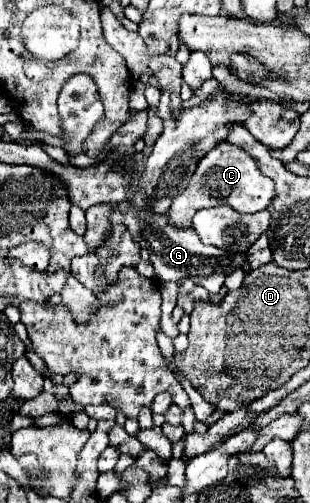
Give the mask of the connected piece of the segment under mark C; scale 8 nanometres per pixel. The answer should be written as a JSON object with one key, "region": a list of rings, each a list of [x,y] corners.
{"region":[[[222,141],[222,145],[216,145],[210,153],[206,153],[206,157],[202,157],[198,169],[190,177],[188,187],[178,197],[174,197],[168,211],[168,221],[178,229],[188,229],[198,209],[224,203],[238,213],[256,213],[266,209],[272,197],[274,197],[274,181],[262,175],[254,157],[250,157],[244,149],[238,149],[236,145]]]}

